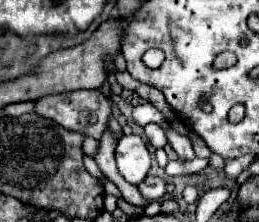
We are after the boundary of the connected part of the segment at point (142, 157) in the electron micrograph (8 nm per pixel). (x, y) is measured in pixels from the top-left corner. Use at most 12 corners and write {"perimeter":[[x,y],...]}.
{"perimeter":[[136,134],[122,136],[116,164],[138,186],[150,170],[150,152]]}

